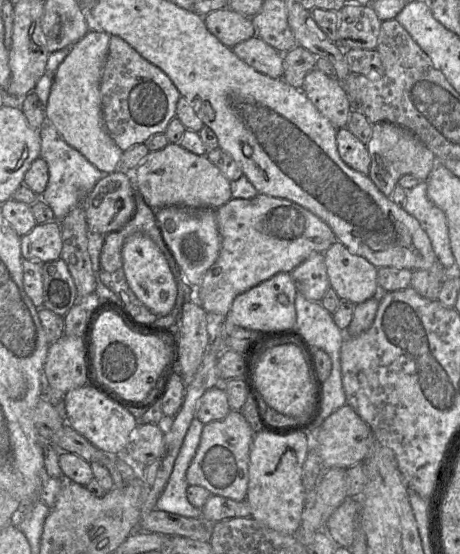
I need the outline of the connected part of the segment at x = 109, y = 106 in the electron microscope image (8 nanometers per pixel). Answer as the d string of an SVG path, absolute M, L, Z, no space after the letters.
M110 36L101 75L100 95L104 126L123 152L135 144L144 144L155 134L164 133L170 121L176 117L177 102L181 97L178 89L161 69L141 57L118 36Z

